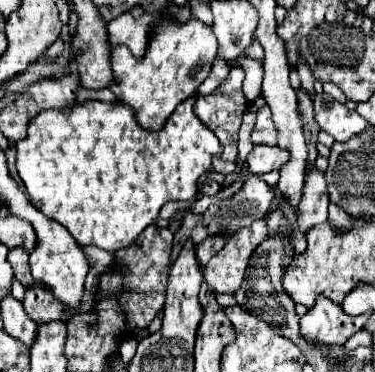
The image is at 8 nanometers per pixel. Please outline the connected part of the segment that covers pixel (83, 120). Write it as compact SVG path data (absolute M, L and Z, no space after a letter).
M197 93L189 99L185 99L183 103L177 105L177 109L171 113L169 121L165 123L165 127L161 131L145 131L137 125L137 121L133 119L133 113L129 113L129 109L123 105L123 103L103 103L103 101L87 101L83 105L75 105L71 107L71 111L43 111L41 115L37 115L35 119L31 119L29 127L27 127L27 137L25 141L19 141L17 143L17 171L19 171L19 177L25 185L25 191L29 195L29 201L33 203L33 207L37 207L45 217L61 223L71 235L73 239L77 241L77 245L81 247L87 247L87 245L95 245L99 249L105 249L105 251L111 251L115 253L117 249L125 249L125 247L131 247L135 243L135 239L139 237L139 233L157 221L159 217L159 211L165 203L169 201L185 201L185 203L193 203L195 201L195 195L199 191L199 179L209 173L213 169L213 163L211 159L213 157L221 157L221 143L219 139L197 119L195 111L193 111L193 103L197 99Z

